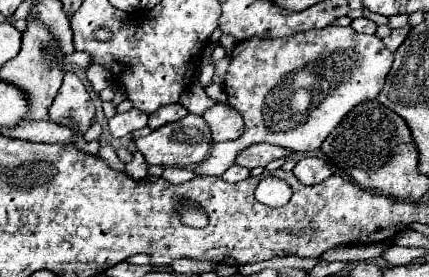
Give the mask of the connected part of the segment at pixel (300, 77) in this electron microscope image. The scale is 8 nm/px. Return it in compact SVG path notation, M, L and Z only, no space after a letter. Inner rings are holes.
M326 26L322 30L298 32L286 38L250 38L238 42L236 48L232 50L232 60L224 80L224 92L230 96L228 98L230 106L242 112L246 126L244 134L234 142L214 144L210 158L206 158L202 164L196 164L192 172L198 176L222 176L226 168L234 164L236 154L242 148L248 148L258 142L282 146L290 152L312 152L320 148L324 138L340 124L340 120L350 112L350 108L378 96L378 92L384 86L384 78L390 72L390 66L392 66L392 52L382 44L382 40L378 36L358 34L350 26L344 28ZM300 88L312 92L314 106L294 106L294 94Z

